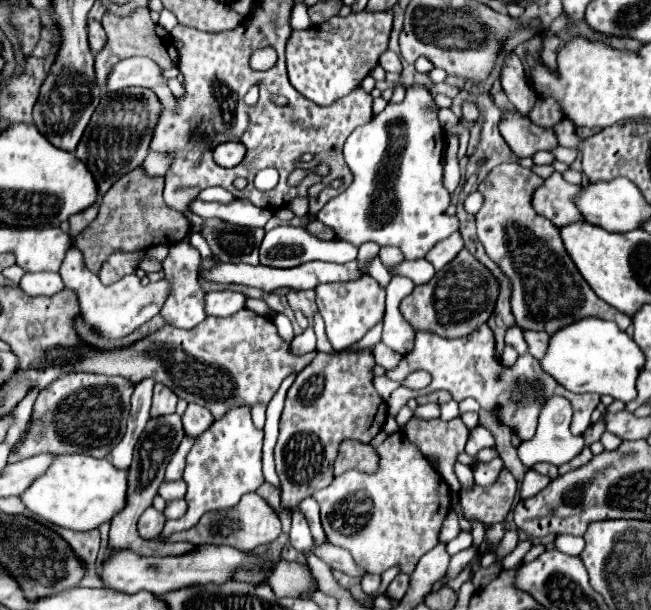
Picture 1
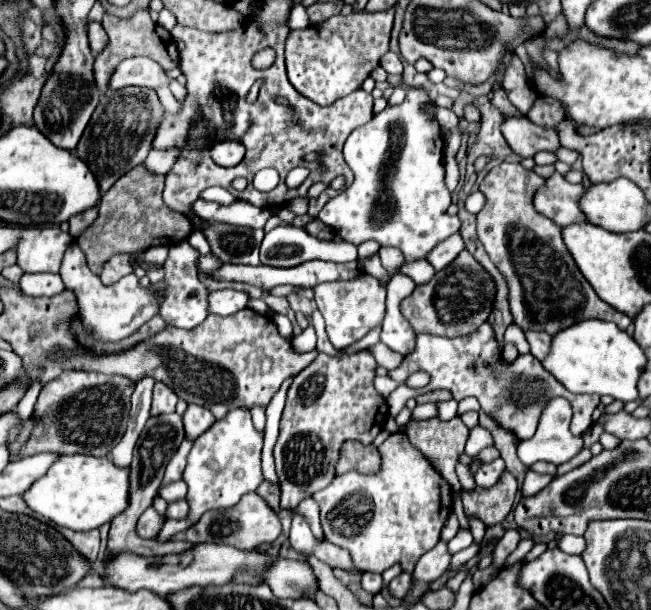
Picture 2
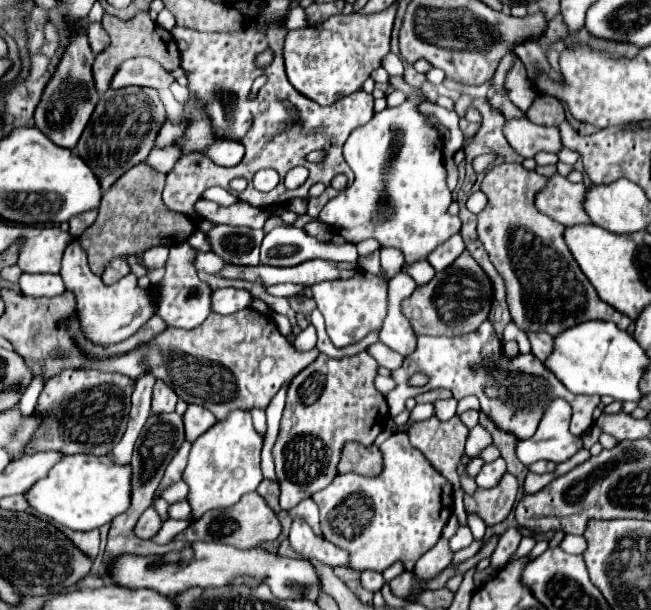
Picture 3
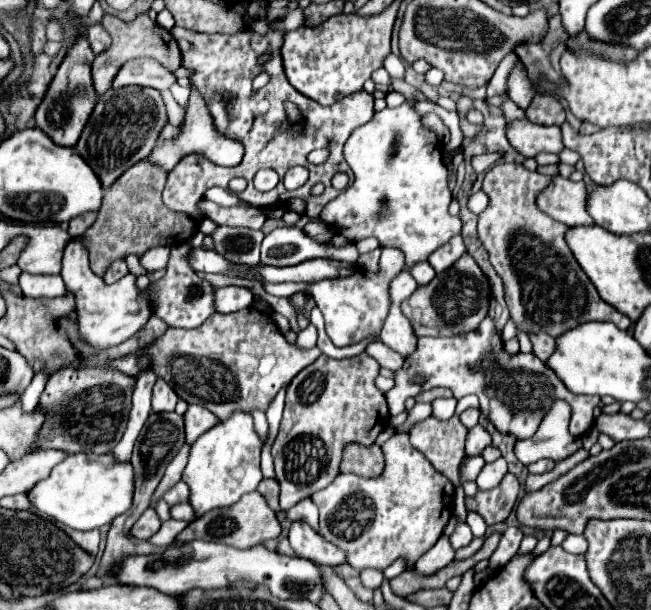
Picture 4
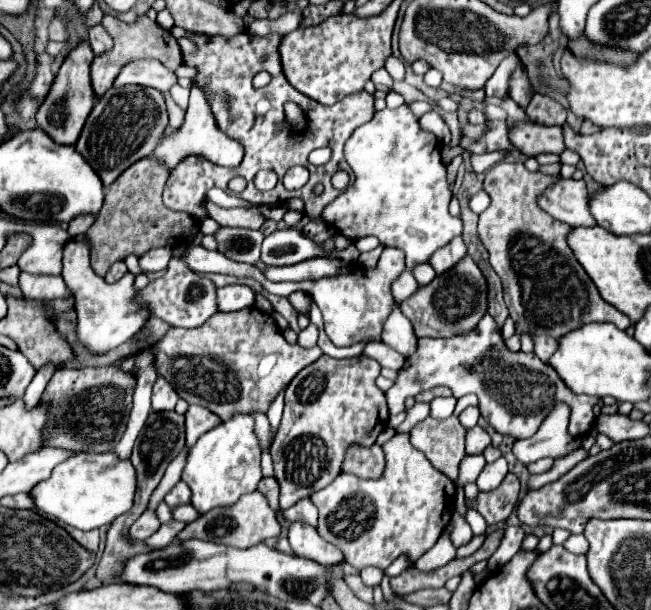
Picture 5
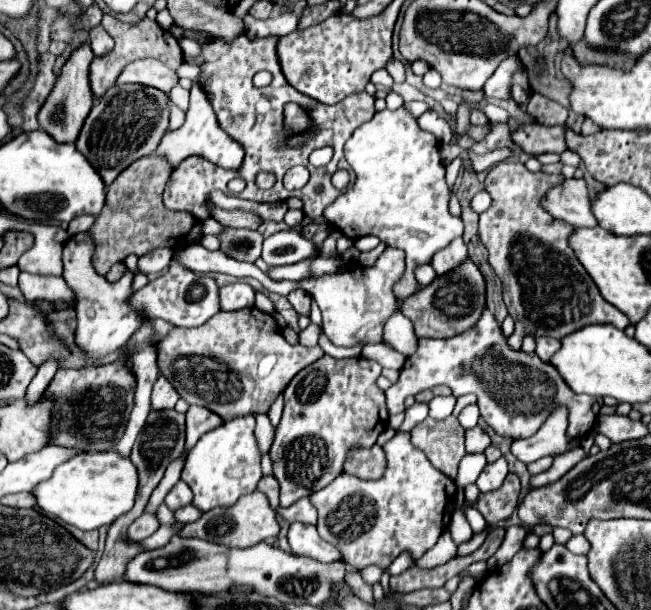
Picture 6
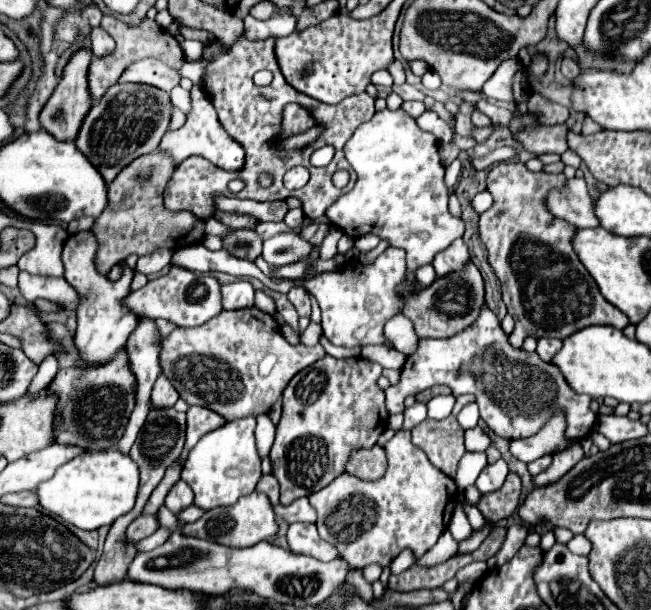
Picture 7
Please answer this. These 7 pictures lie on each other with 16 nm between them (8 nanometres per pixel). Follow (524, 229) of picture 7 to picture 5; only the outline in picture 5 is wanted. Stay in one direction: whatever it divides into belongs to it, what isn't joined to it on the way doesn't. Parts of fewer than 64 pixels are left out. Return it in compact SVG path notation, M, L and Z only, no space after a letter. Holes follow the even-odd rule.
M498 162L498 166L494 166L486 174L486 180L484 180L484 190L490 194L492 204L488 206L488 210L484 210L480 214L478 236L490 254L490 266L496 270L496 274L502 280L504 302L510 310L512 320L516 322L516 334L506 342L510 350L520 350L522 334L546 334L546 336L558 338L558 336L566 336L568 332L572 332L584 324L592 324L592 322L612 322L620 330L626 330L630 326L628 316L624 316L612 304L602 300L598 288L586 276L586 272L580 266L580 262L576 260L572 248L568 248L568 232L572 232L572 226L552 220L552 216L548 216L538 206L542 192L560 178L562 176L546 176L542 172L528 172L526 166L520 162L518 164Z

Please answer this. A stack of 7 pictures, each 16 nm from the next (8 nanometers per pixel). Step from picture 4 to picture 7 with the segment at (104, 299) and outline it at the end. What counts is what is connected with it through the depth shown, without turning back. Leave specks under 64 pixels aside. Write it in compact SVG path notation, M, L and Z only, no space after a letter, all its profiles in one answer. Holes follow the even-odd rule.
M86 230L68 236L64 250L62 250L62 262L64 262L64 278L86 298L78 306L78 328L74 334L74 346L80 356L80 370L96 368L104 364L112 354L116 354L118 348L122 348L132 334L132 330L138 324L138 316L132 314L128 308L122 306L122 298L130 294L130 282L132 282L132 270L126 268L120 276L120 280L112 282L108 280L108 274L96 272L96 236Z

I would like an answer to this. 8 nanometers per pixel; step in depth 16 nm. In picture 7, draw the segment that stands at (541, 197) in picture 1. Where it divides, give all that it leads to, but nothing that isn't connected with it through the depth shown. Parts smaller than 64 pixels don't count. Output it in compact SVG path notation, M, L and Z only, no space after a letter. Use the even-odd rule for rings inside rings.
M572 178L568 180L568 188L564 192L554 190L548 196L548 210L574 224L576 228L596 228L600 222L596 222L594 214L594 200L588 194L588 188L582 178Z

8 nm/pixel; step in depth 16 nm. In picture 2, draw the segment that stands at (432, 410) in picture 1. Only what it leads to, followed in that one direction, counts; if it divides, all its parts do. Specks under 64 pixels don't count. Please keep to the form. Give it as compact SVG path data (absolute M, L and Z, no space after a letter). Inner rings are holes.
M418 404L418 406L412 410L411 419L426 420L428 418L434 418L434 416L436 416L436 406L434 406L434 404Z

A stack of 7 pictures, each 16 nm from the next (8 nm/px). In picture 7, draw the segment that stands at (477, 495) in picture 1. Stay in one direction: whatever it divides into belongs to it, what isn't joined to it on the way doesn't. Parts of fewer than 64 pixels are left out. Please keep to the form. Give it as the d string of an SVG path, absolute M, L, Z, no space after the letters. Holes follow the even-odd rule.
M510 472L500 490L482 496L478 508L486 520L496 524L496 522L508 518L518 508L520 494L522 494L522 480L516 472Z

